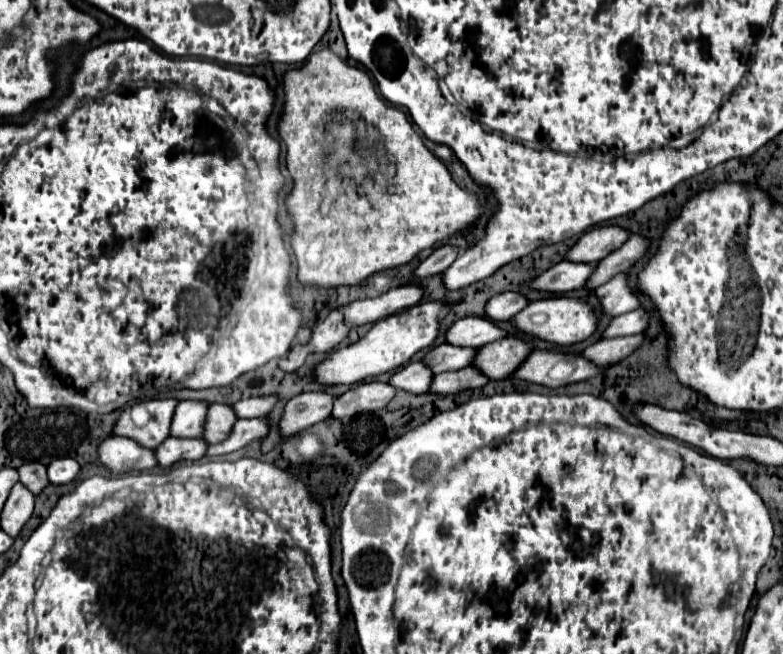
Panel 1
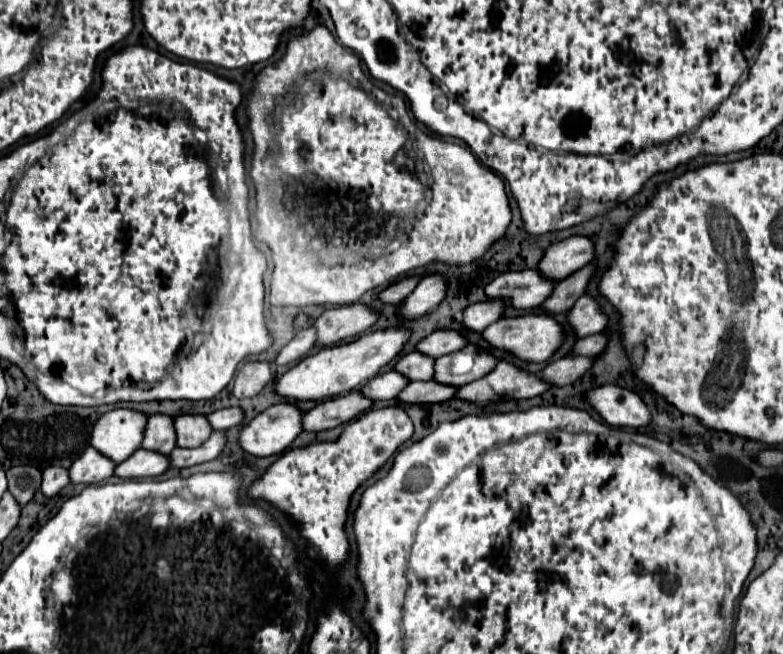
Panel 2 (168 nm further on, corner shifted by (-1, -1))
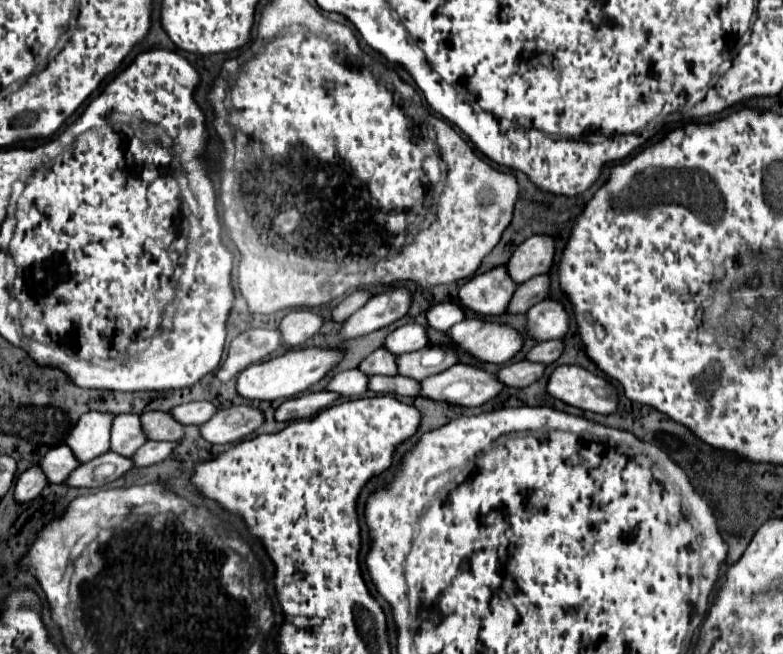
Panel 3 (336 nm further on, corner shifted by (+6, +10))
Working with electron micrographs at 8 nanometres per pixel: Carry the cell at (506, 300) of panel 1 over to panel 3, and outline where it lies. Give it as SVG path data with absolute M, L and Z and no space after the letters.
M451 301L439 303L427 313L429 327L433 327L437 331L447 331L447 329L451 329L451 325L461 323L463 319L465 319L465 309L459 303L451 303Z

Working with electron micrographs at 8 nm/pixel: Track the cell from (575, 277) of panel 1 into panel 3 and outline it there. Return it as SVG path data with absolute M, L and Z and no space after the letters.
M499 265L469 279L459 289L459 303L483 317L501 315L507 311L515 289L517 283L509 279L505 265Z

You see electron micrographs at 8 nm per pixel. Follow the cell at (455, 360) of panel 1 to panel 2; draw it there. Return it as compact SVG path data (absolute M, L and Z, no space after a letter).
M410 352L394 364L394 370L400 372L402 376L406 376L410 382L432 380L432 358L420 356L418 352Z

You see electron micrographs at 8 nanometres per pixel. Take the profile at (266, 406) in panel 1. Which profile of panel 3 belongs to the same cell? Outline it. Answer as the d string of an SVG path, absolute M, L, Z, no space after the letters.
M195 401L195 403L185 403L179 405L175 409L171 409L169 413L181 421L183 425L203 425L205 421L209 421L209 417L213 417L213 413L217 411L217 407L209 401Z

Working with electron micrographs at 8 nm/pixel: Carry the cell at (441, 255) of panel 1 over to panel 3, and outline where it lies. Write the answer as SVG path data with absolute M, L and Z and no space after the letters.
M357 289L351 295L345 297L345 301L341 301L335 309L333 309L333 319L335 321L345 321L349 315L353 315L357 309L361 309L367 301L369 301L371 293L367 289Z

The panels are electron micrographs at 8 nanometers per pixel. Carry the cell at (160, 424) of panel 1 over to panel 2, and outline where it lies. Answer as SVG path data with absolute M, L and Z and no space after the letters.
M126 408L106 412L94 424L90 444L114 464L120 464L128 454L140 448L140 436L144 434L146 420L148 416Z

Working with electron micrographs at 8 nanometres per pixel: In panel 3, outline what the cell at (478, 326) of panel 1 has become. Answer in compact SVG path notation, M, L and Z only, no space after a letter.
M407 323L399 329L395 329L387 341L385 341L385 347L395 353L395 355L401 355L401 353L411 353L411 351L419 351L423 347L429 345L429 333L427 333L427 327L419 325L419 323Z

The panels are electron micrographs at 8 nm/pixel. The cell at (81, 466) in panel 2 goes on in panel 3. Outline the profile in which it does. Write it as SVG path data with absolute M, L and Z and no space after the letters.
M59 445L51 449L39 461L39 465L43 467L49 483L63 483L69 477L69 473L73 473L73 469L77 469L81 463L73 457L73 451L67 445Z

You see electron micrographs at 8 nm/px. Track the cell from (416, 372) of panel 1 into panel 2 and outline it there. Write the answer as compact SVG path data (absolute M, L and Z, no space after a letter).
M390 370L390 372L378 374L378 376L374 376L372 380L368 380L368 382L360 388L360 392L362 392L366 398L370 398L370 400L390 400L390 398L396 398L396 394L398 394L406 384L408 384L408 380L406 380L402 374Z

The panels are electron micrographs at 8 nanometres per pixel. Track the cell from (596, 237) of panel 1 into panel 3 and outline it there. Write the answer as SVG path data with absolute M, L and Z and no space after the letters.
M533 235L523 241L507 263L515 283L525 283L535 275L547 273L555 261L555 241L547 235Z

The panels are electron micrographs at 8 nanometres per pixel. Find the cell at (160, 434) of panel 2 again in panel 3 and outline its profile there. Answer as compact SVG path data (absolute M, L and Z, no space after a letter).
M123 413L115 417L111 429L111 451L123 451L125 457L131 457L147 441L145 431L141 429L141 415Z

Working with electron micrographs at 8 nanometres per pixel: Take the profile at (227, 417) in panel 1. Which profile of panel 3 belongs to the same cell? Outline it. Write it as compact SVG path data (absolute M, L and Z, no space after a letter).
M149 411L141 415L143 429L149 439L153 441L179 441L185 437L185 425L173 421L165 411Z

